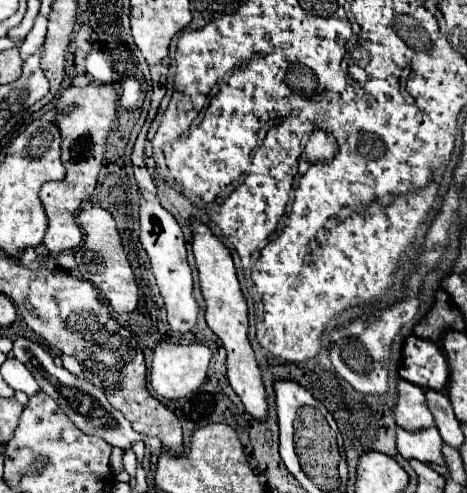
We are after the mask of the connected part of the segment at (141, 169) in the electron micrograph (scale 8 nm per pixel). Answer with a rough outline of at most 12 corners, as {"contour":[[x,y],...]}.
{"contour":[[146,129],[132,167],[140,183],[140,243],[168,323],[196,325],[182,229],[160,205],[144,165]]}

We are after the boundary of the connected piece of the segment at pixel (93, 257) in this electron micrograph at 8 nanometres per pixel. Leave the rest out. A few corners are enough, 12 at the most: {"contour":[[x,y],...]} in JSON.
{"contour":[[78,213],[76,267],[116,313],[138,287],[112,215]]}

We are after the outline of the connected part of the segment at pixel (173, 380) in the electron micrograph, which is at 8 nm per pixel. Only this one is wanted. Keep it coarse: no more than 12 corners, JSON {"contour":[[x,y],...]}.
{"contour":[[200,343],[154,347],[150,385],[164,399],[194,393],[210,349]]}

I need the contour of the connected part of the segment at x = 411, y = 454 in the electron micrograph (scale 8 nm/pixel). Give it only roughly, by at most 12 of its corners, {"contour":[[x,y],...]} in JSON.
{"contour":[[396,427],[396,449],[446,475],[442,437],[436,427]]}

